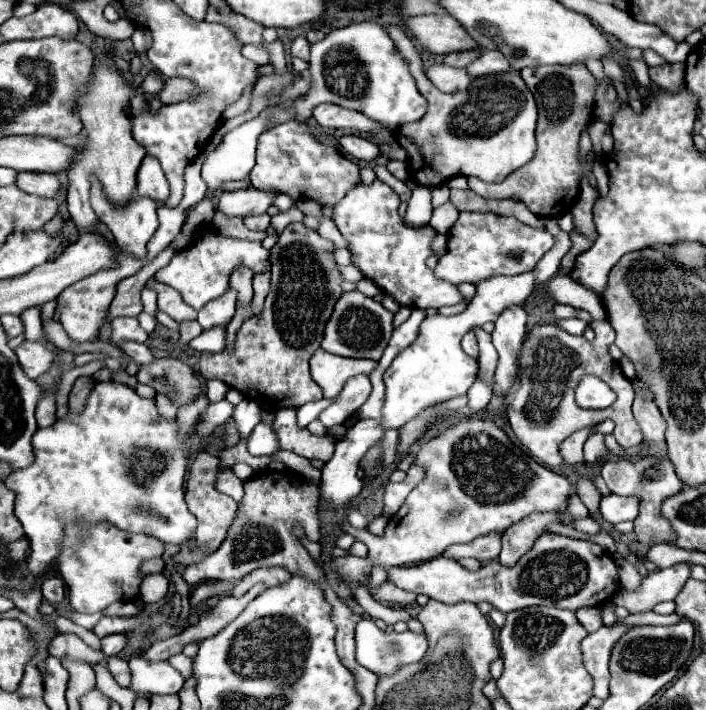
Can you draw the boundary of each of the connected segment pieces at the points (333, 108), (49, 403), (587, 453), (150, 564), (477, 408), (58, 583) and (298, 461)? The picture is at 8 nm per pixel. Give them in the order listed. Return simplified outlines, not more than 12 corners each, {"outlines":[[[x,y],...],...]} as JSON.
{"outlines":[[[330,102],[312,116],[326,130],[346,128],[372,136],[376,122]],[[46,396],[36,406],[40,428],[56,422],[56,402]],[[592,434],[584,444],[584,462],[606,452],[604,436]],[[162,558],[142,563],[144,575],[160,573],[165,566]],[[472,384],[468,392],[470,410],[480,414],[492,398],[492,390]],[[46,578],[42,596],[56,604],[64,598],[64,580]],[[280,450],[275,461],[318,483],[321,471],[293,452]]]}

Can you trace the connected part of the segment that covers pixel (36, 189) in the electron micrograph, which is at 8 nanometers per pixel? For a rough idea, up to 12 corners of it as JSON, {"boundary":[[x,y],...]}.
{"boundary":[[18,174],[18,188],[28,194],[56,198],[58,176]]}

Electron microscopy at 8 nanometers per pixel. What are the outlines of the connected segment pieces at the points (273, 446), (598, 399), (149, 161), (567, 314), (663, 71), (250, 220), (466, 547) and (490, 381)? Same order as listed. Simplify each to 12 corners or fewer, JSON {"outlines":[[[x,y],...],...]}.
{"outlines":[[[260,422],[248,440],[252,456],[280,450],[272,422]],[[596,376],[582,378],[576,402],[582,408],[610,406],[614,392]],[[146,156],[136,196],[164,204],[170,196],[160,162]],[[556,304],[556,318],[582,318],[588,322],[588,312],[572,306]],[[684,64],[650,66],[650,80],[664,90],[684,84]],[[268,214],[248,216],[244,224],[248,230],[264,232],[270,224]],[[500,536],[454,544],[442,556],[490,562],[500,554]],[[474,328],[480,344],[478,378],[494,388],[498,364],[490,334]]]}

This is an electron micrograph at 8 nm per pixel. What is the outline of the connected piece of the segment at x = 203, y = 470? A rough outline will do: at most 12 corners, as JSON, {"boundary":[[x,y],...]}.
{"boundary":[[198,454],[186,504],[198,518],[196,548],[172,556],[190,566],[222,544],[236,502],[214,488],[218,456]]}

